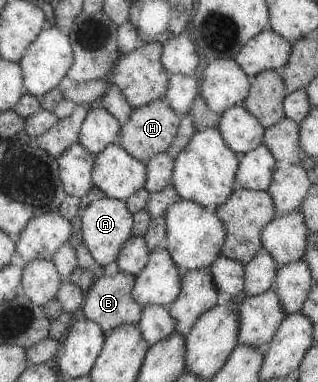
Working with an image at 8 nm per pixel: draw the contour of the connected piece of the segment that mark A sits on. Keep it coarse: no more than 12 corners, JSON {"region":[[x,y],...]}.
{"region":[[124,201],[79,208],[82,243],[103,268],[132,236]]}

